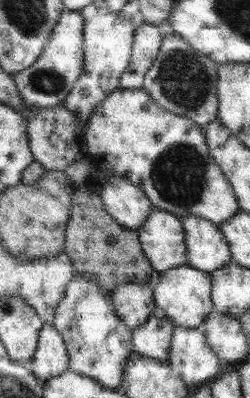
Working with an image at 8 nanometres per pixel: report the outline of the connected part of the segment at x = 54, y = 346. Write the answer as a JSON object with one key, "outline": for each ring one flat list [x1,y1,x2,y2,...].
{"outline":[[52,323,42,326,35,354,28,365,30,372,43,382,69,369,65,341]]}

